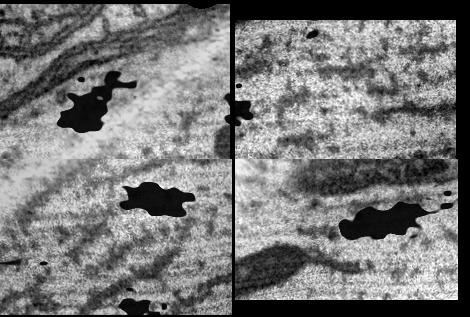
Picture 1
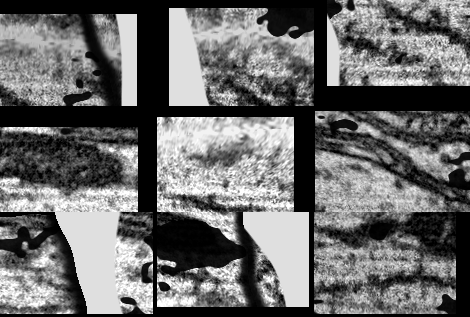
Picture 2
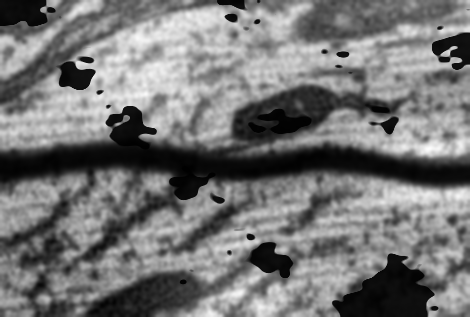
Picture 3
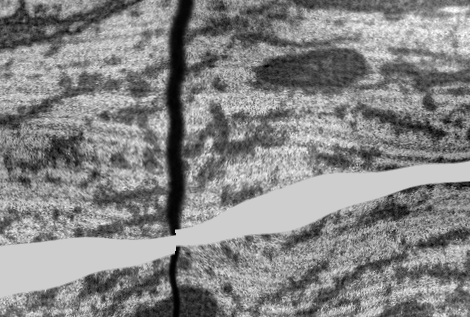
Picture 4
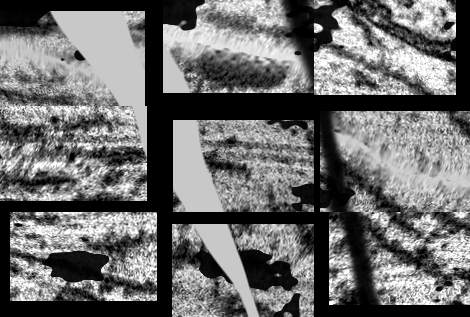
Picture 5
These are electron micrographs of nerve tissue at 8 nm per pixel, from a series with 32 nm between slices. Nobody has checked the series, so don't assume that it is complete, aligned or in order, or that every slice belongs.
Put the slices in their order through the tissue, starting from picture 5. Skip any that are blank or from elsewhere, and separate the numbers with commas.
5, 1, 3, 2, 4

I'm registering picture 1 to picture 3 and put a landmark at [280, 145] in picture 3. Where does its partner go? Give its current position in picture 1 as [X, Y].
[248, 30]

